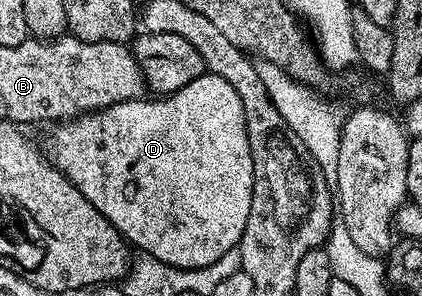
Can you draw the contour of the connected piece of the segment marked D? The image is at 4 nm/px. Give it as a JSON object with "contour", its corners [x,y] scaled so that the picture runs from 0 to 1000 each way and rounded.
{"contour":[[[486,243],[412,318],[339,324],[301,345],[277,345],[244,372],[223,372],[213,385],[190,389],[187,399],[149,409],[130,422],[126,439],[128,456],[118,466],[118,507],[128,517],[126,557],[213,679],[218,703],[246,726],[289,787],[301,821],[334,855],[358,858],[370,878],[412,895],[422,909],[469,909],[512,889],[512,878],[547,845],[547,824],[564,821],[573,804],[588,757],[588,716],[597,703],[602,530],[588,486],[588,432],[578,419],[578,351],[569,351],[569,324],[559,324],[559,297],[550,297],[540,270]]]}

